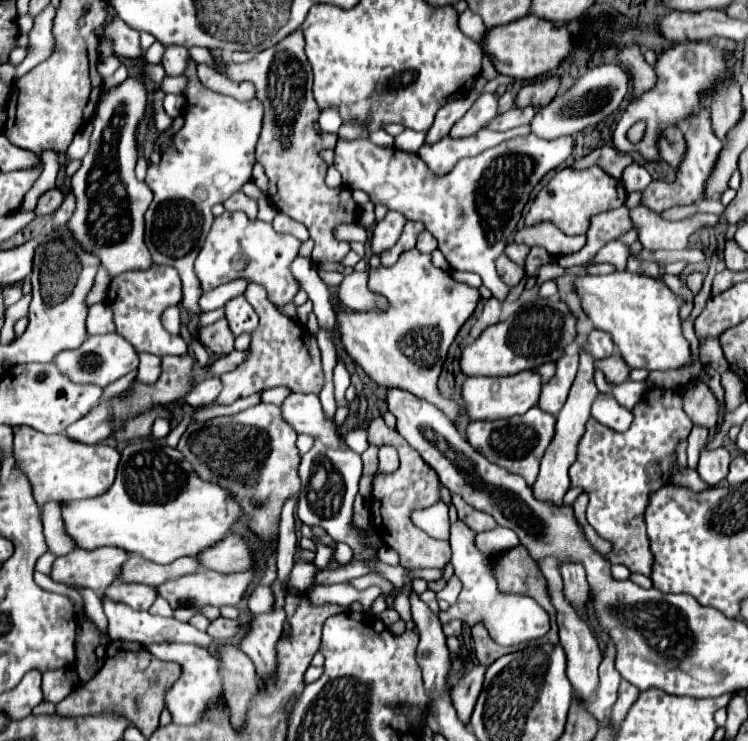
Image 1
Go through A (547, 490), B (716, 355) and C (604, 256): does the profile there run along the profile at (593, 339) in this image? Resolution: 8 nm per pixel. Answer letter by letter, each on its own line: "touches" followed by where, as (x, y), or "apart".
A: touches (588, 352)
B: apart
C: apart

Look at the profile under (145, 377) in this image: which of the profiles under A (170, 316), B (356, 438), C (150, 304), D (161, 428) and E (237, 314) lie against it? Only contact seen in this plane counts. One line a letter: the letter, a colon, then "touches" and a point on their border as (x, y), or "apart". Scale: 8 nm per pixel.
A: apart
B: apart
C: touches (152, 354)
D: apart
E: apart

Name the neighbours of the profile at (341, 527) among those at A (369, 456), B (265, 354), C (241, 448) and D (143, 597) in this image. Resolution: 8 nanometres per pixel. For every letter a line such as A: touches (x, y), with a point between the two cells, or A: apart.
A: touches (363, 464)
B: touches (306, 393)
C: touches (286, 421)
D: apart

